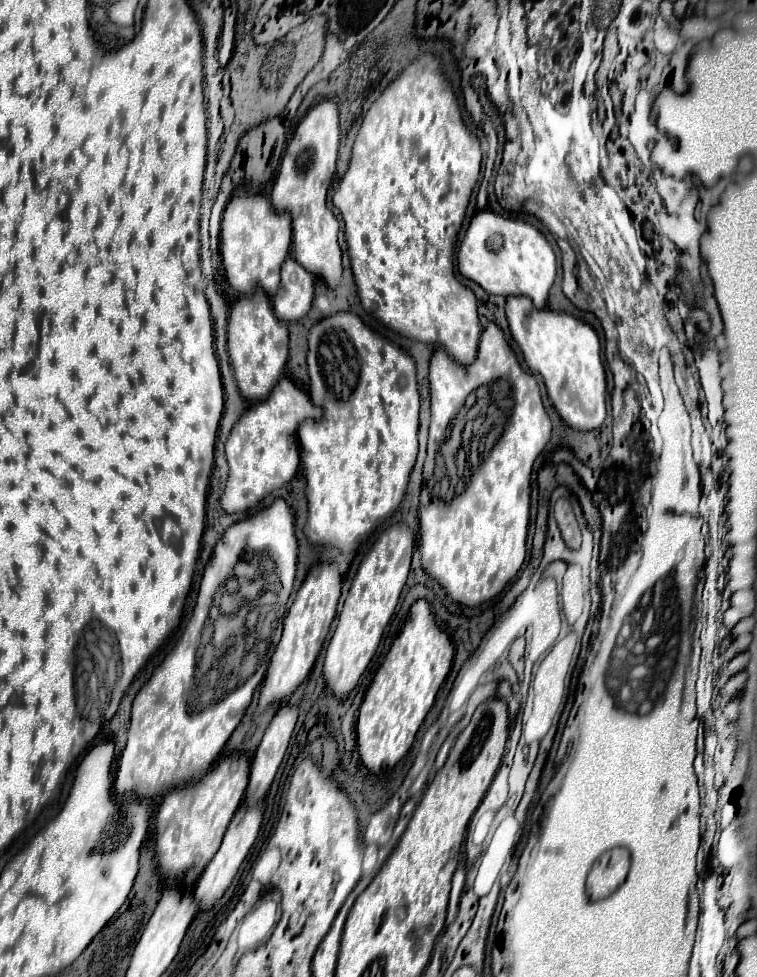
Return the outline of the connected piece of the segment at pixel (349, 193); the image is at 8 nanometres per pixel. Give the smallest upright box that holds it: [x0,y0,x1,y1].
[332,54,482,366]

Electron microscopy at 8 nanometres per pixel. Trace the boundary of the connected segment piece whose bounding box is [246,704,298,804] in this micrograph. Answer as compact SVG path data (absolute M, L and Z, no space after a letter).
M284 704L278 708L276 716L268 724L264 738L254 754L254 760L252 760L250 782L246 788L248 804L254 804L268 792L268 788L276 776L276 770L286 754L292 730L296 726L296 718L298 718L298 708Z

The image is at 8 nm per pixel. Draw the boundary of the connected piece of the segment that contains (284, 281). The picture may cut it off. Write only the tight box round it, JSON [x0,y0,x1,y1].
[272,256,314,320]

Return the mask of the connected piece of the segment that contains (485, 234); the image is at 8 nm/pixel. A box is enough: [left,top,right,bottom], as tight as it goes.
[458,210,556,308]

